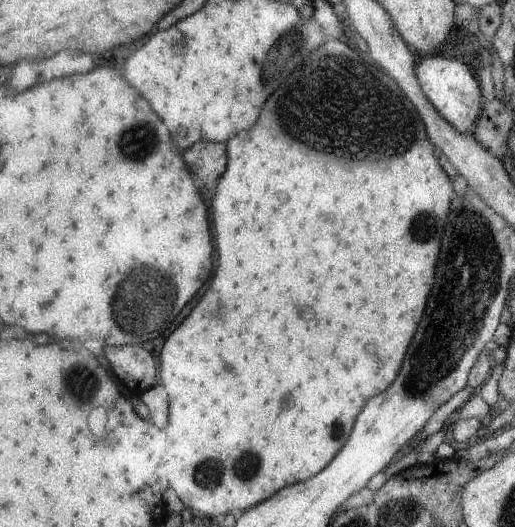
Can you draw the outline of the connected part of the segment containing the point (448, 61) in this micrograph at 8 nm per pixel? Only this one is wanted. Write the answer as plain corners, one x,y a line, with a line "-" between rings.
429,56
415,67
423,94
437,109
437,112
461,134
470,134
484,108
485,98
481,93
480,81
475,78
471,68
447,56

